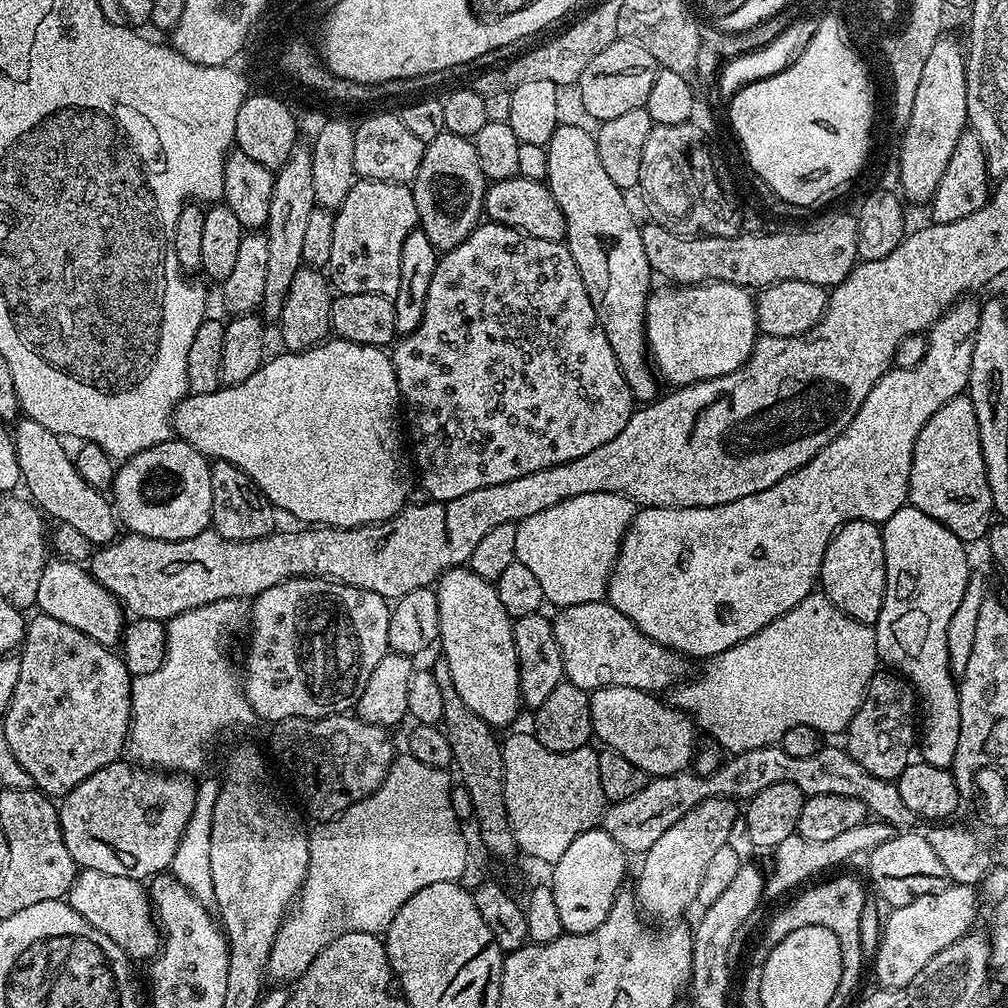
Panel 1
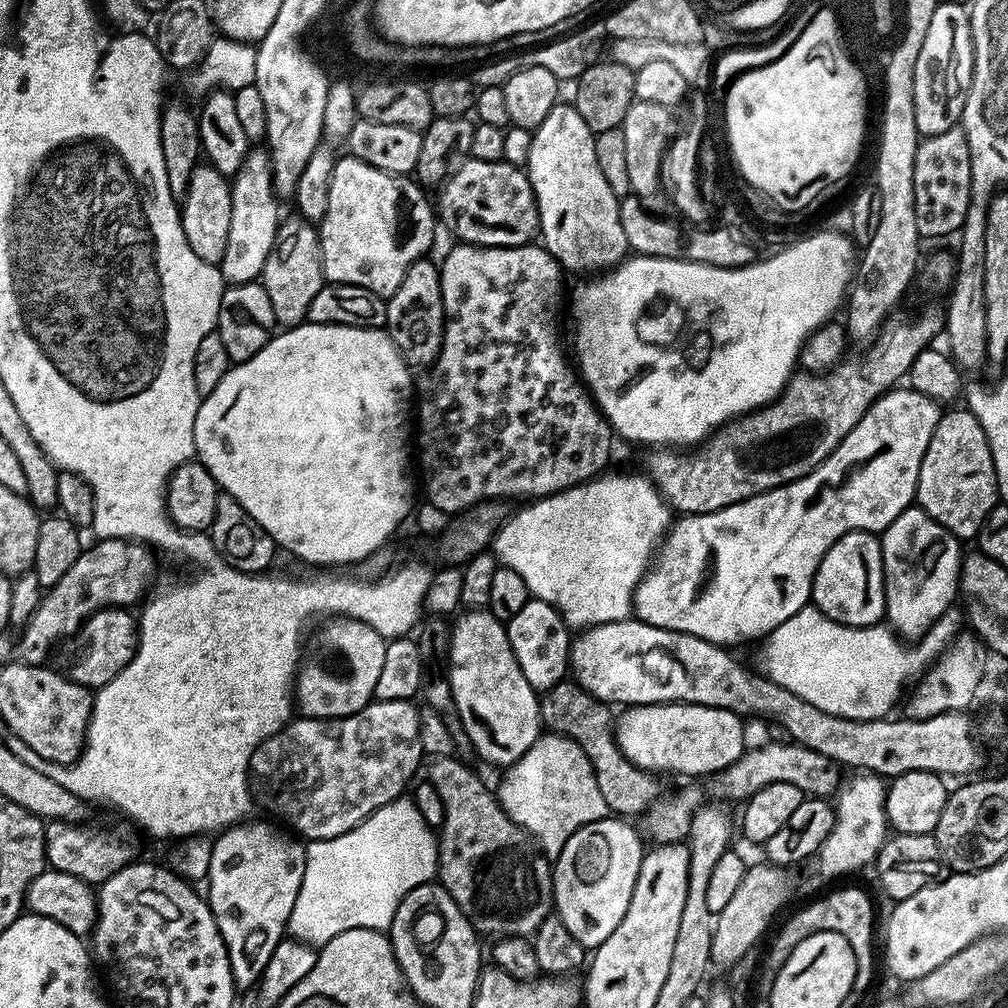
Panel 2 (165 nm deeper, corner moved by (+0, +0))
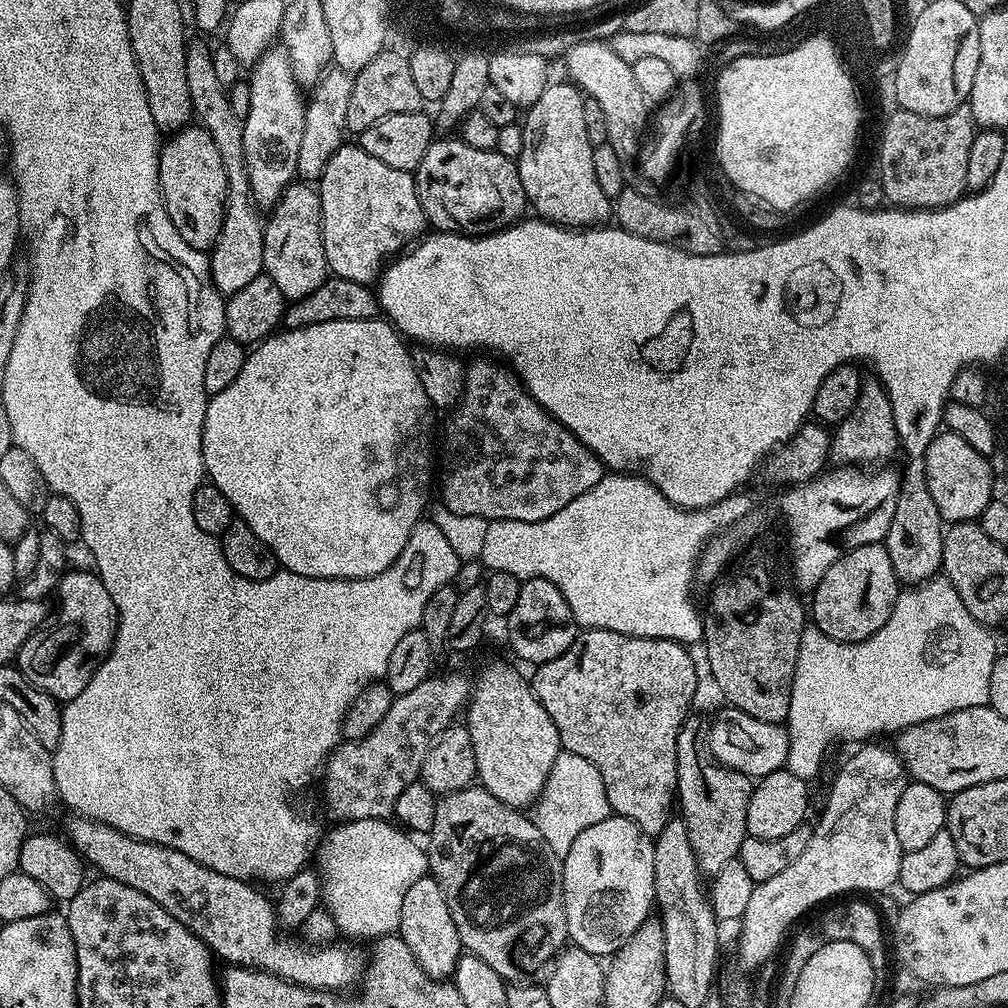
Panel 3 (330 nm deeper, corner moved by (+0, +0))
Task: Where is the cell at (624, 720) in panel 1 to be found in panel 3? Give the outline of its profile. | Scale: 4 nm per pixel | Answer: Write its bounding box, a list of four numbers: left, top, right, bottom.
[706,706,790,778]

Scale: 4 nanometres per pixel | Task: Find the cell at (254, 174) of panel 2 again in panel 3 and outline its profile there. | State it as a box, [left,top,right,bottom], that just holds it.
[242,47,306,210]

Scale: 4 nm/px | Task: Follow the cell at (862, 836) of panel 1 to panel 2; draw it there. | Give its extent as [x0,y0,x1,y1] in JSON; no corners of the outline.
[710,864,792,970]

